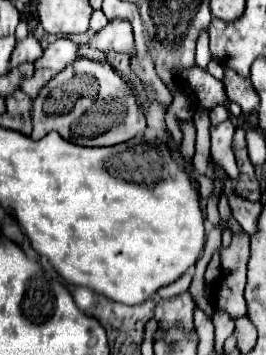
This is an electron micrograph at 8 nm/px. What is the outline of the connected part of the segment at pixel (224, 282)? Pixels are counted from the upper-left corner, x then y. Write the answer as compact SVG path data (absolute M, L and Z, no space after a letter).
M240 234L232 238L230 248L222 248L222 280L216 284L216 306L228 310L232 318L246 314L244 286L246 264L250 256L250 238Z

